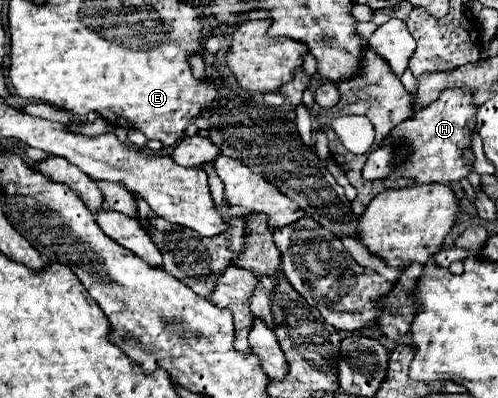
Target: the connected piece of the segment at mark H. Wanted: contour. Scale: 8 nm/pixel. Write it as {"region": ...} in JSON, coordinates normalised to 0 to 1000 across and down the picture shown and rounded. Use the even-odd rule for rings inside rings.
{"region":[[[928,221],[896,226],[884,236],[884,246],[876,256],[839,276],[831,296],[799,312],[791,322],[787,342],[775,352],[775,362],[739,387],[727,442],[739,452],[755,452],[755,447],[767,452],[787,427],[799,422],[807,437],[835,452],[835,462],[920,457],[948,432],[948,412],[940,412],[932,402],[932,382],[948,372],[944,342],[952,332],[956,332],[956,266],[948,256],[948,231],[928,226]],[[799,357],[811,357],[815,377],[823,382],[819,402],[803,407],[803,412],[795,412],[795,402],[791,402],[791,377],[795,377]]]}

